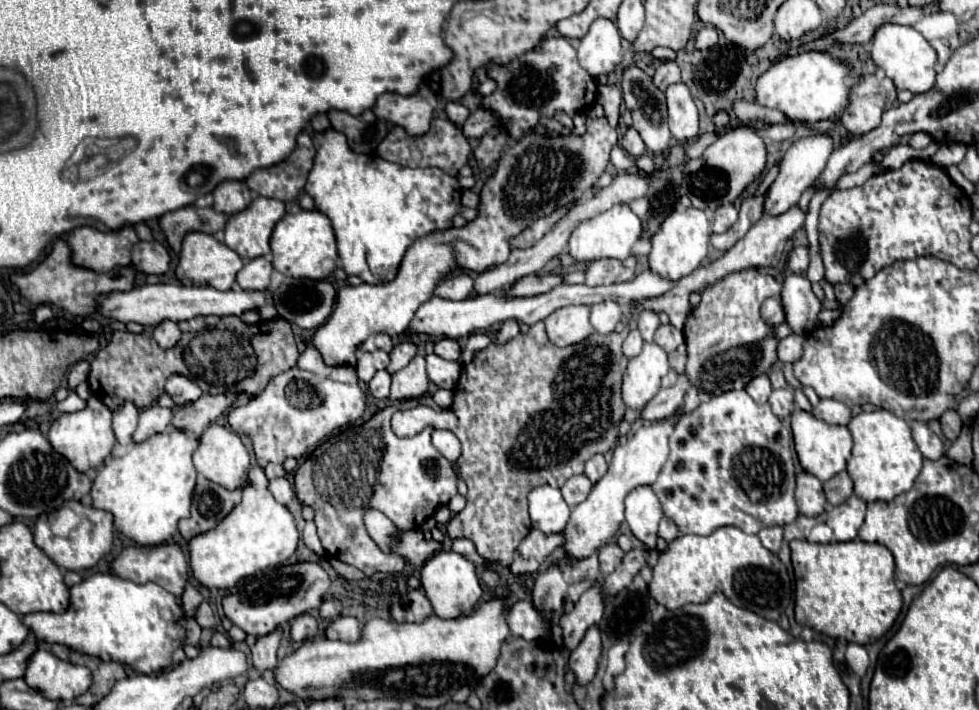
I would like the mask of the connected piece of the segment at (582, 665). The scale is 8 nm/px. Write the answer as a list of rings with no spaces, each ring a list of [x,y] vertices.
[[[592,626],[592,628],[588,628],[588,632],[582,638],[582,642],[570,654],[570,660],[568,660],[568,668],[574,672],[576,682],[580,686],[586,686],[594,678],[600,654],[602,654],[600,632],[598,632],[596,626]]]

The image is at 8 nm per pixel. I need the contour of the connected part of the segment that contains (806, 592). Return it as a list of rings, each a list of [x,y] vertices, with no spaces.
[[[792,540],[792,566],[796,578],[796,622],[822,632],[832,638],[844,638],[856,644],[870,644],[884,636],[896,622],[902,596],[894,584],[894,556],[882,544],[870,544],[862,540],[812,544],[808,540]]]

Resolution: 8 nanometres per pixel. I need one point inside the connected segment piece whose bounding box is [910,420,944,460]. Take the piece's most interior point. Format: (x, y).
(930, 445)

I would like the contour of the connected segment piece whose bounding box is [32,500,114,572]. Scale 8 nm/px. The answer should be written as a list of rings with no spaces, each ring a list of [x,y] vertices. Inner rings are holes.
[[[70,500],[68,504],[66,504],[66,508],[70,508],[70,510],[74,510],[76,514],[80,514],[82,516],[82,520],[80,520],[80,524],[66,536],[66,538],[60,538],[60,536],[54,536],[52,534],[52,530],[50,530],[50,524],[52,524],[52,520],[54,520],[54,516],[50,514],[50,516],[38,516],[38,520],[36,520],[36,524],[34,524],[34,542],[36,542],[36,546],[56,564],[56,566],[60,566],[60,568],[64,568],[64,570],[72,570],[72,572],[76,572],[76,570],[86,570],[86,568],[92,568],[104,554],[108,554],[110,552],[110,548],[112,548],[112,528],[114,528],[114,518],[112,518],[112,514],[110,512],[106,512],[106,510],[96,510],[96,508],[92,508],[92,506],[82,506],[80,502],[74,502],[74,500]]]

